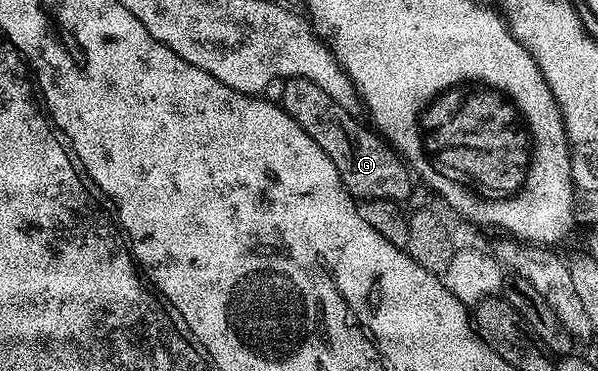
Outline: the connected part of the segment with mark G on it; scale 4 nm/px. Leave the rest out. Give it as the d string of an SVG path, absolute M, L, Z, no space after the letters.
M290 77L280 86L279 104L319 147L335 163L335 171L343 179L347 191L354 199L366 201L408 202L411 191L415 188L415 177L408 165L401 160L393 146L386 143L368 124L360 125L352 113L343 111L331 95L323 92L323 87L315 87L311 79Z

